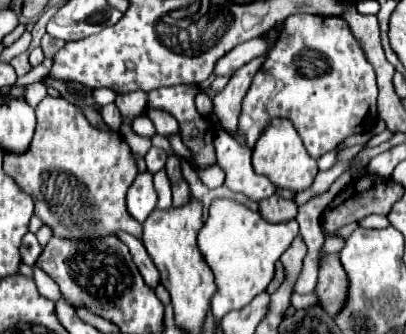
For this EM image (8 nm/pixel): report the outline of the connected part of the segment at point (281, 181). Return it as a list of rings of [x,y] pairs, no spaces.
[[[273,120],[267,130],[263,130],[263,136],[253,148],[253,168],[257,174],[271,178],[277,188],[287,188],[293,192],[307,190],[319,172],[317,162],[307,154],[299,134],[289,120]]]

